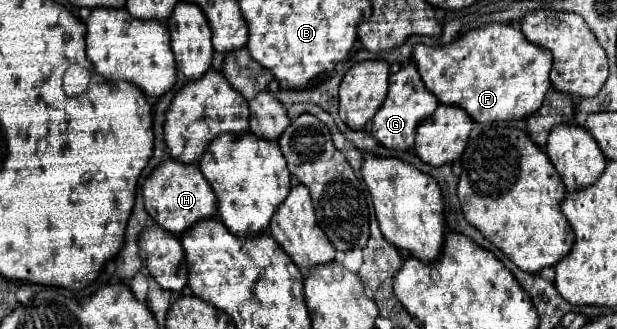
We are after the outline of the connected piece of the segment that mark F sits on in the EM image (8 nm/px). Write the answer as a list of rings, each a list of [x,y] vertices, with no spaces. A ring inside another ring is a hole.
[[[489,23],[485,27],[465,33],[463,37],[455,39],[451,45],[445,45],[445,47],[415,45],[413,63],[427,91],[433,93],[439,99],[439,103],[465,109],[467,115],[477,123],[493,123],[493,121],[527,119],[529,115],[539,111],[545,99],[545,93],[551,87],[549,71],[553,67],[553,55],[529,43],[519,27],[505,25],[505,23]]]

